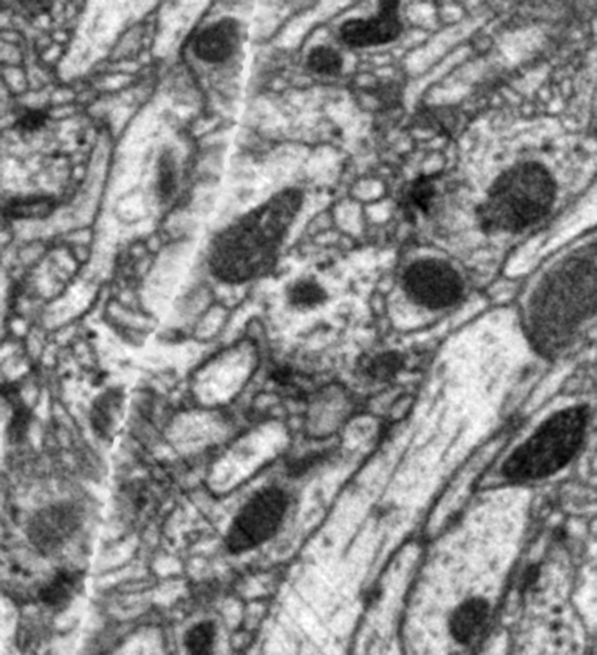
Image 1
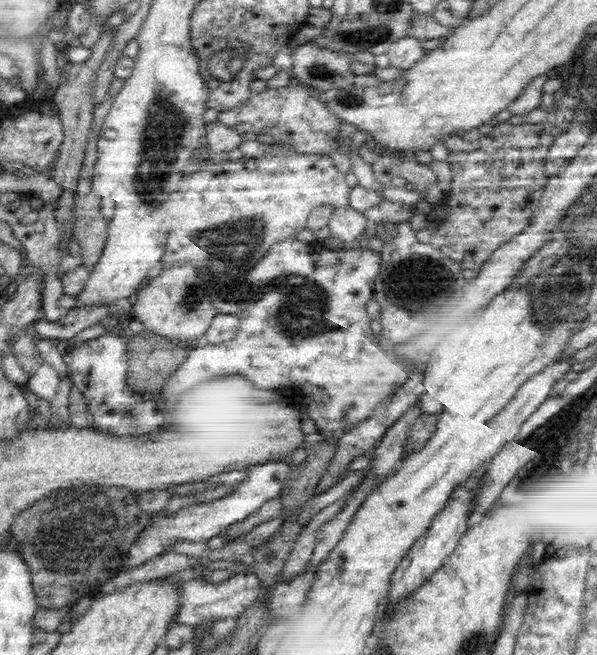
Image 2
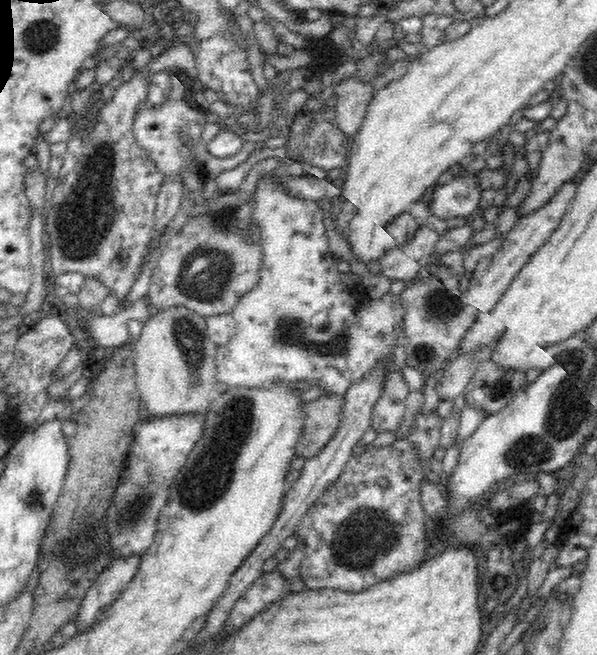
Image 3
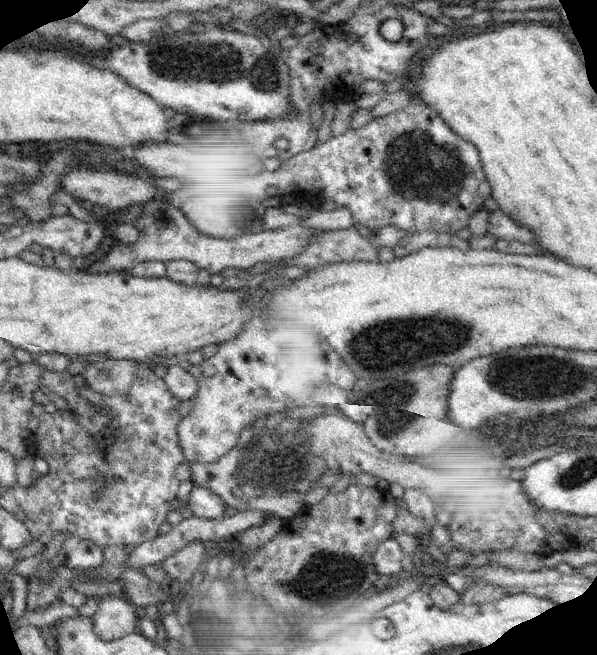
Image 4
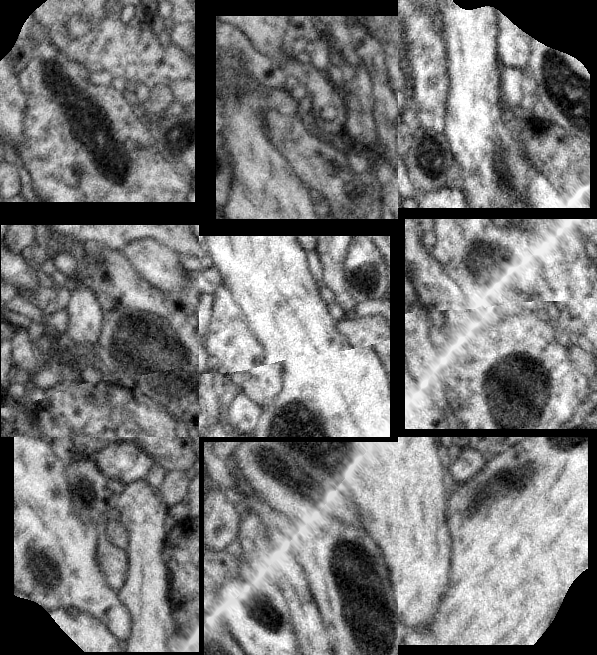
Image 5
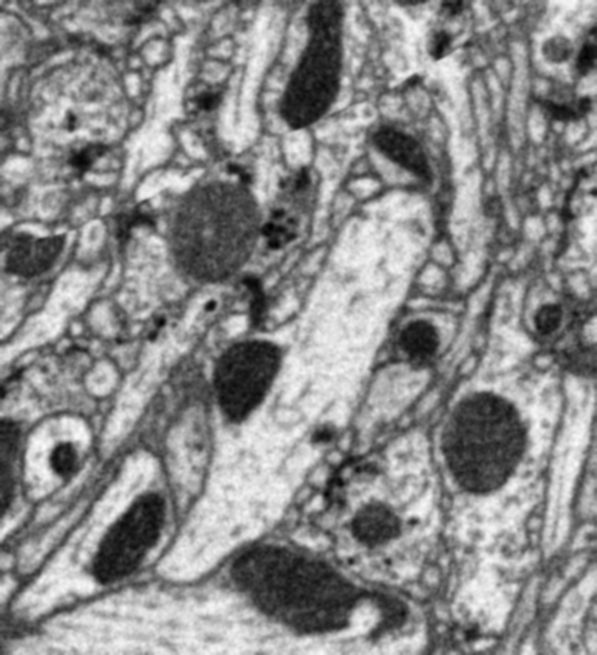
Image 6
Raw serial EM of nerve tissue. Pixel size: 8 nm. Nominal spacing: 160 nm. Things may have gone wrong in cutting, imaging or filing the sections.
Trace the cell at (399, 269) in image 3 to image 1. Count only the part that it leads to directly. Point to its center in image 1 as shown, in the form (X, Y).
(348, 214)

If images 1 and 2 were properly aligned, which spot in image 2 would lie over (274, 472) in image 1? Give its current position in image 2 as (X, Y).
(284, 485)

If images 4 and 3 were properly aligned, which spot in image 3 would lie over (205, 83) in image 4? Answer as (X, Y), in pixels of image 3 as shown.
(556, 397)

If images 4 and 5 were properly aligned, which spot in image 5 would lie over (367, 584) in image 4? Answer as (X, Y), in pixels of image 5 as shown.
(92, 461)

